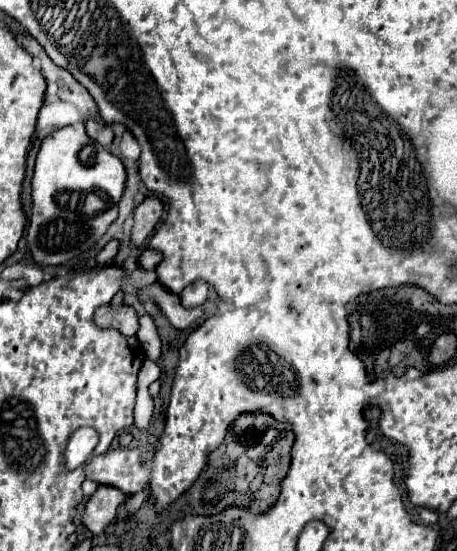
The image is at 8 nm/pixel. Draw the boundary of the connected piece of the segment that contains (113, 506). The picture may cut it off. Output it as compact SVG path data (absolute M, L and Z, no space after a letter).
M106 485L98 487L98 491L86 503L84 517L82 517L84 527L92 535L100 535L104 531L104 527L112 523L112 519L116 517L116 511L118 511L120 503L124 503L124 499L126 499L126 495L114 487L106 487Z

